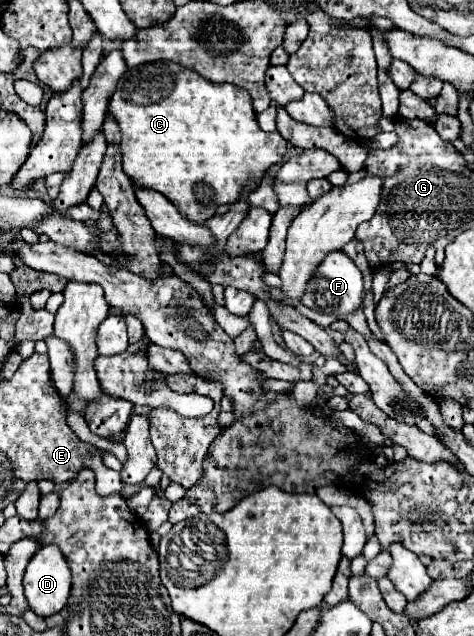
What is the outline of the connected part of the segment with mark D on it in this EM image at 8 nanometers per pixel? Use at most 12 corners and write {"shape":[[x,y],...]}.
{"shape":[[55,544],[27,564],[29,608],[49,618],[67,606],[69,570]]}

